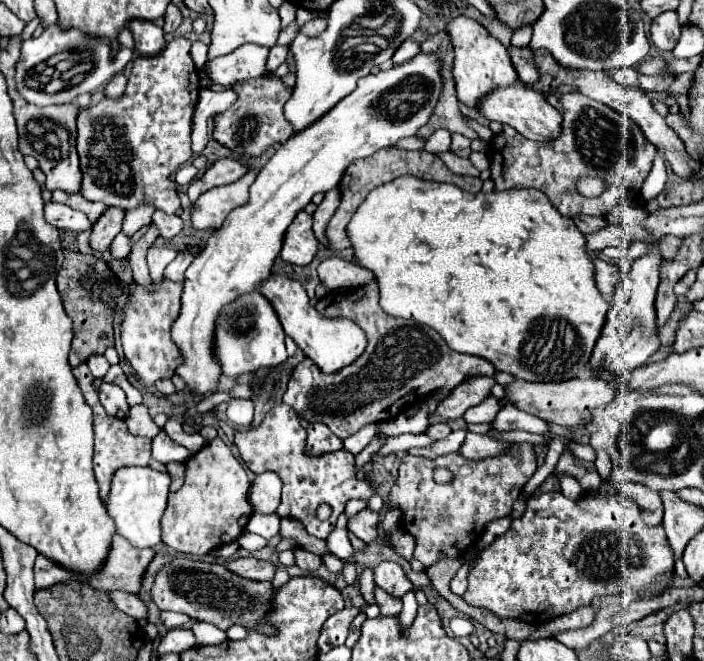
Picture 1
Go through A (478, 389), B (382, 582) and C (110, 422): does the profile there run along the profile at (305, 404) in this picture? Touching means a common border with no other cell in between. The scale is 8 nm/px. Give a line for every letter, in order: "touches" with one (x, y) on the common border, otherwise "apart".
A: touches (469, 378)
B: apart
C: apart

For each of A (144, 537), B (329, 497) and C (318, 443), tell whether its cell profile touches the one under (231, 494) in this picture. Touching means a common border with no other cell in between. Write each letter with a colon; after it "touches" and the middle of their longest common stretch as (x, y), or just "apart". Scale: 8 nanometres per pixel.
A: touches (161, 518)
B: touches (243, 465)
C: apart

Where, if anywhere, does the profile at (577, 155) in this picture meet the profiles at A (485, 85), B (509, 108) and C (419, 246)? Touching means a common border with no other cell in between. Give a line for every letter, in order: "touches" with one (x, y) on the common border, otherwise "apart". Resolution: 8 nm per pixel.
A: apart
B: touches (534, 139)
C: touches (542, 192)

